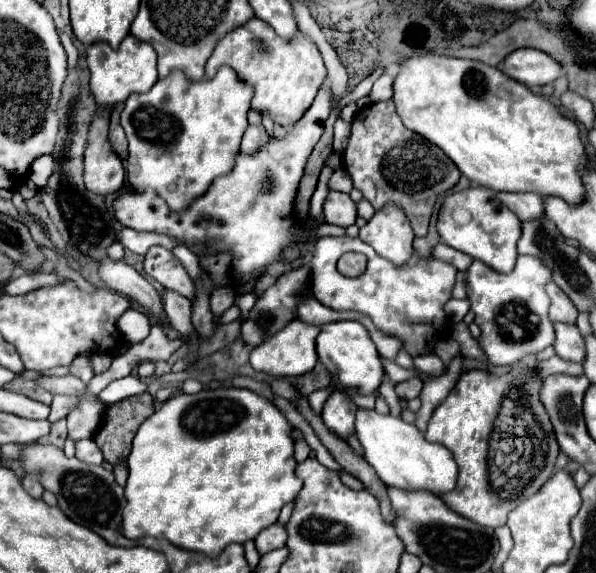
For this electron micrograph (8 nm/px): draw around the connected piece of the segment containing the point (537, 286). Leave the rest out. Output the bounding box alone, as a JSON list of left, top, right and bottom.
[467,256,555,366]

